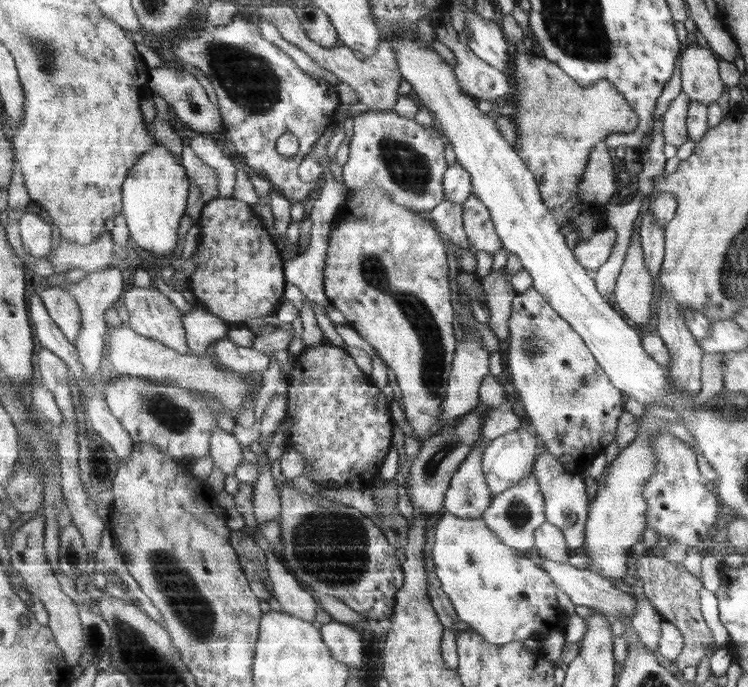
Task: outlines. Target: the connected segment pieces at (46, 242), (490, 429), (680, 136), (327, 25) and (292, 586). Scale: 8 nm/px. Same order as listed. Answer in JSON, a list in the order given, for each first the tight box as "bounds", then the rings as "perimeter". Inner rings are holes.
[{"bounds":[20,207,53,258],"perimeter":[[[32,207],[20,221],[21,238],[30,254],[37,258],[48,258],[53,248],[53,228],[48,224],[46,216]]]},{"bounds":[484,393,522,441],"perimeter":[[[507,393],[505,396],[505,402],[497,408],[489,408],[488,414],[484,418],[484,439],[489,441],[495,440],[496,438],[503,437],[509,432],[513,432],[522,426],[521,417],[515,415],[512,410],[512,404],[507,400]]]},{"bounds":[661,92,689,147],"perimeter":[[[680,92],[662,114],[661,134],[665,144],[678,147],[687,140],[685,117],[689,101],[685,94]]]},{"bounds":[295,4,341,48],"perimeter":[[[314,4],[312,6],[297,7],[295,10],[311,40],[318,42],[325,48],[333,48],[341,44],[332,18],[329,18],[329,15],[321,8]]]},{"bounds":[269,552,317,622],"perimeter":[[[269,552],[269,574],[273,582],[273,594],[281,604],[281,610],[290,615],[297,615],[307,622],[315,622],[317,602],[309,594],[309,589],[286,568],[279,554]]]}]

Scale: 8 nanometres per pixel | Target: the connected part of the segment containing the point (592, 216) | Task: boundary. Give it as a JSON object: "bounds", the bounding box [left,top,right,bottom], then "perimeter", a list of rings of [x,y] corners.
{"bounds":[509,51,638,242],"perimeter":[[[516,51],[513,68],[511,69],[511,85],[513,95],[509,102],[515,106],[515,113],[510,115],[514,122],[518,139],[512,147],[515,154],[523,160],[527,170],[532,171],[539,184],[540,198],[547,205],[552,217],[561,216],[567,220],[569,229],[579,234],[578,241],[583,242],[589,236],[601,232],[605,228],[605,220],[601,220],[603,205],[597,206],[592,202],[580,200],[578,184],[583,174],[589,151],[607,135],[617,133],[629,134],[638,124],[636,114],[626,104],[621,93],[607,81],[597,81],[592,85],[579,86],[569,75],[556,65],[549,62],[540,53],[530,51]]]}

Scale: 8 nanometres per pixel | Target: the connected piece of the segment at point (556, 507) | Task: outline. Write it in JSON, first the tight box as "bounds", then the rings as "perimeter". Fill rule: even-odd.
{"bounds":[532,449,588,551],"perimeter":[[[546,449],[535,459],[532,473],[536,476],[537,486],[544,495],[544,517],[559,527],[564,533],[565,542],[572,551],[578,551],[584,541],[583,527],[586,521],[588,500],[585,484],[580,474],[572,475],[565,466]]]}

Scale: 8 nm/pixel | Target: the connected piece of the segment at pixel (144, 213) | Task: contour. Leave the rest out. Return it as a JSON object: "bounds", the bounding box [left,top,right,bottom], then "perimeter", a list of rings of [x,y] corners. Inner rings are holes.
{"bounds":[121,144,190,257],"perimeter":[[[158,144],[153,150],[148,150],[145,154],[142,154],[133,165],[133,170],[129,170],[129,178],[125,180],[125,186],[123,186],[124,206],[121,214],[126,217],[131,242],[158,256],[168,257],[170,252],[170,254],[173,254],[172,251],[177,248],[180,242],[179,226],[181,226],[181,218],[185,216],[190,207],[188,203],[190,183],[188,171],[183,162],[178,161],[169,147]]]}

